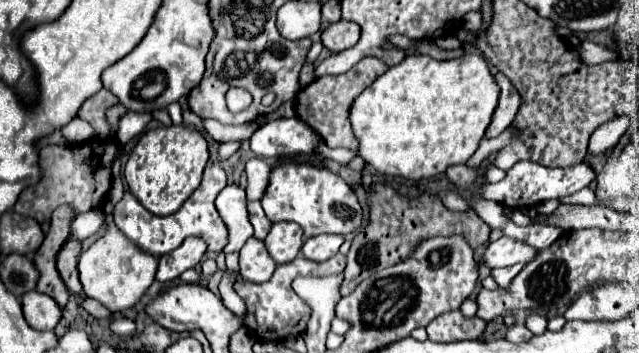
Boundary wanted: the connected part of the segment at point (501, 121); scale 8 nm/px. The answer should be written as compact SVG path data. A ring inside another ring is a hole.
M500 72L494 78L496 78L498 86L502 88L502 94L500 94L500 102L496 106L496 112L492 116L492 122L490 122L488 130L486 130L486 138L500 136L510 126L510 122L514 120L514 116L516 116L516 112L520 108L520 94L512 86L512 82Z

